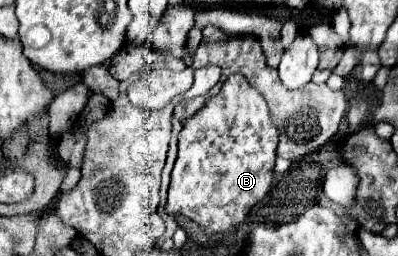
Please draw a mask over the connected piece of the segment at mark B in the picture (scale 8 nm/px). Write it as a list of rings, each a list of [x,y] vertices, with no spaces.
[[[229,75],[221,91],[211,97],[203,105],[203,109],[199,109],[191,119],[183,123],[183,129],[179,133],[179,155],[171,173],[169,201],[165,207],[167,213],[173,217],[183,215],[199,223],[207,235],[223,233],[229,231],[233,225],[239,225],[241,221],[245,221],[249,209],[259,203],[271,187],[277,141],[279,133],[271,121],[265,99],[257,93],[257,89],[247,83],[243,75]]]

